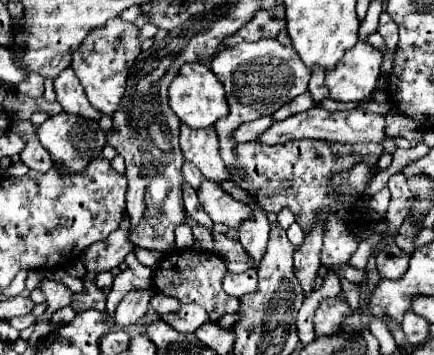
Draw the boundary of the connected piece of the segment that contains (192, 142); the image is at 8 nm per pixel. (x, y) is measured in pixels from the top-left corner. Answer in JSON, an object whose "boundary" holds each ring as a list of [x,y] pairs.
{"boundary":[[[181,125],[181,151],[207,179],[227,179],[227,169],[219,157],[219,141],[213,127],[191,129]]]}

